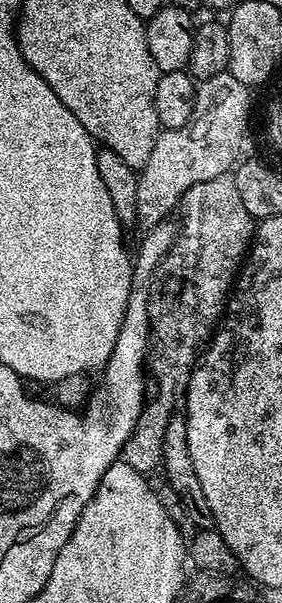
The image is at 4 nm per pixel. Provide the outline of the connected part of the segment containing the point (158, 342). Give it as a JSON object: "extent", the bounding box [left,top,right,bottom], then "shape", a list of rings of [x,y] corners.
{"extent":[124,175,256,475],"shape":[[[230,175],[208,179],[204,183],[188,187],[188,191],[182,197],[181,213],[182,221],[180,220],[177,226],[177,237],[162,262],[156,267],[154,282],[148,295],[152,373],[153,376],[154,373],[158,376],[158,398],[154,402],[151,400],[148,407],[143,408],[138,426],[124,450],[124,464],[132,467],[132,471],[143,475],[150,475],[153,469],[155,472],[162,468],[164,431],[168,431],[168,423],[183,408],[190,374],[198,364],[204,346],[213,338],[216,326],[224,316],[227,300],[253,242],[256,228],[256,219],[248,215],[240,195],[236,192],[233,176]]]}

